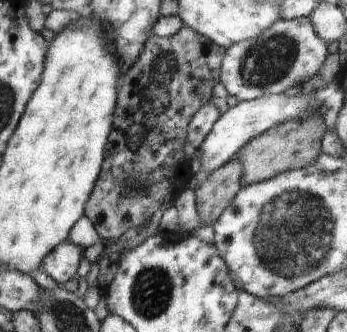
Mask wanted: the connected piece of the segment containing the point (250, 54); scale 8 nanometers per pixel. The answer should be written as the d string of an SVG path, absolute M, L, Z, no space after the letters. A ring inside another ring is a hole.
M309 17L279 19L259 37L241 41L227 49L223 61L222 83L228 96L238 101L253 100L265 95L281 94L291 86L299 87L319 72L327 56L327 44L314 29Z

